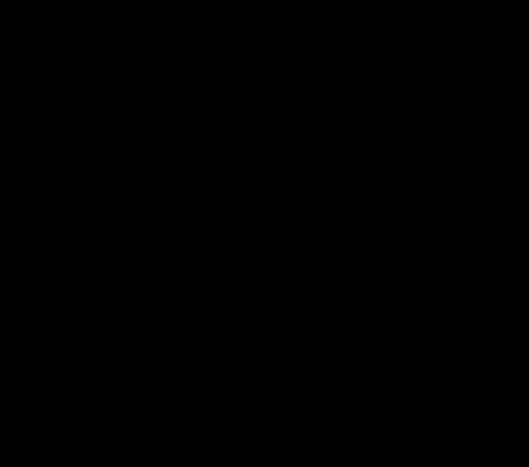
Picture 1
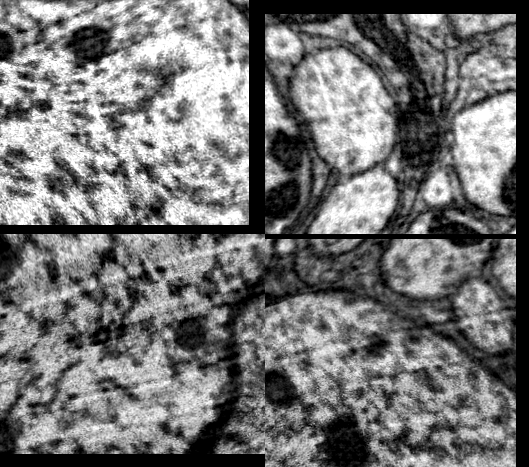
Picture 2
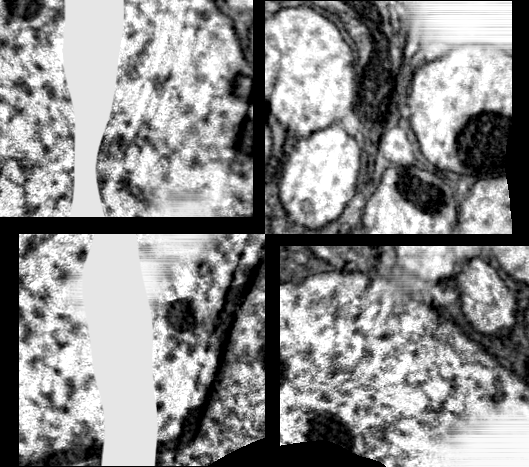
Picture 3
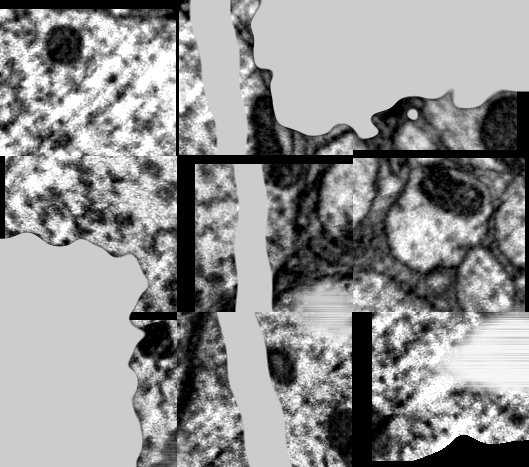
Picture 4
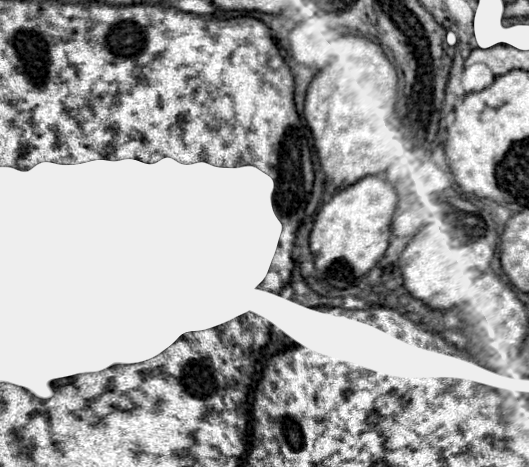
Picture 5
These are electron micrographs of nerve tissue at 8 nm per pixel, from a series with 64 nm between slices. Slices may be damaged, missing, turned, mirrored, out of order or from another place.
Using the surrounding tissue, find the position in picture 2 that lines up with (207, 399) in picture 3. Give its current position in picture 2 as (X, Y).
(224, 416)

